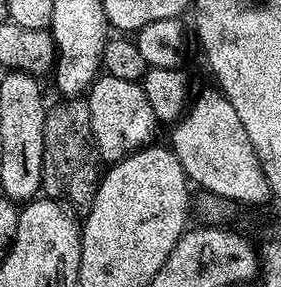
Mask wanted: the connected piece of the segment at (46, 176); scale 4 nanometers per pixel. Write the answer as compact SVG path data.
M77 97L70 103L72 104L48 114L43 126L43 186L41 191L46 198L54 199L57 203L83 213L90 207L99 188L101 160L95 151L86 98Z

